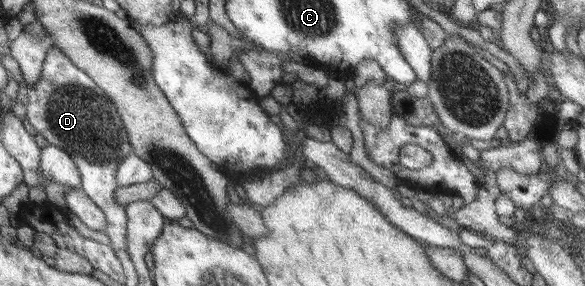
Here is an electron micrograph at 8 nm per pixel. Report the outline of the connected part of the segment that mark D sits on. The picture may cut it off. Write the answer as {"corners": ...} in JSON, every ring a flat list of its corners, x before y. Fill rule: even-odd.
{"corners":[[55,47,46,52,39,80,35,84,27,84,26,87,28,99,24,107,29,124,48,140,48,144,62,147,74,157,81,172,81,190,90,195,90,199,106,214,108,226,105,226,105,232,111,239,111,245,116,249,125,248,128,243,126,238,128,216,126,207,116,201,116,190,119,189,117,172,120,163,134,152,134,147,115,103,98,83,81,68,75,66,62,50]]}

